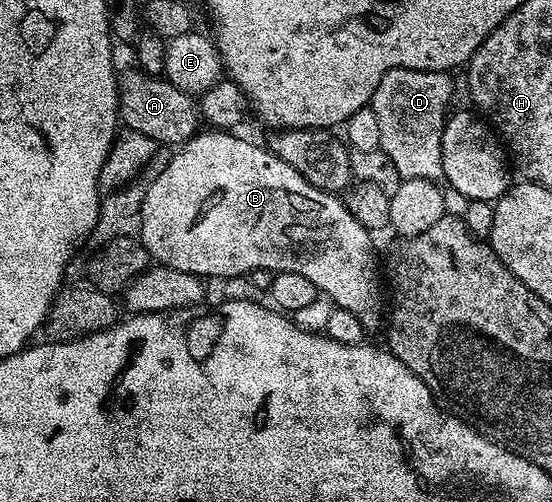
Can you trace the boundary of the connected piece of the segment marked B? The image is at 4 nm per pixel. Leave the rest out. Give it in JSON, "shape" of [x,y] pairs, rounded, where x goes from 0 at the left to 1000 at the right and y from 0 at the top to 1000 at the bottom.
{"shape":[[[377,255],[371,261],[371,267],[368,263],[350,267],[339,283],[321,297],[326,301],[319,309],[313,305],[306,313],[301,343],[283,347],[277,353],[279,359],[274,357],[268,363],[268,378],[261,384],[261,404],[254,424],[250,478],[264,494],[270,516],[293,530],[322,534],[322,542],[344,542],[364,558],[377,558],[377,552],[428,554],[433,546],[453,544],[455,538],[493,538],[491,542],[500,546],[540,542],[540,550],[554,550],[554,558],[562,558],[562,566],[569,566],[585,592],[600,594],[603,612],[618,610],[641,622],[641,629],[649,629],[656,637],[661,653],[674,653],[687,633],[690,639],[692,625],[687,625],[688,570],[681,564],[681,506],[674,500],[676,468],[656,446],[649,446],[649,438],[641,438],[641,430],[634,430],[621,400],[607,384],[563,371],[538,339],[525,335],[525,327],[518,327],[476,289],[471,293],[462,291],[457,283],[440,283],[438,277],[426,275],[429,269],[420,263],[389,255]]]}

